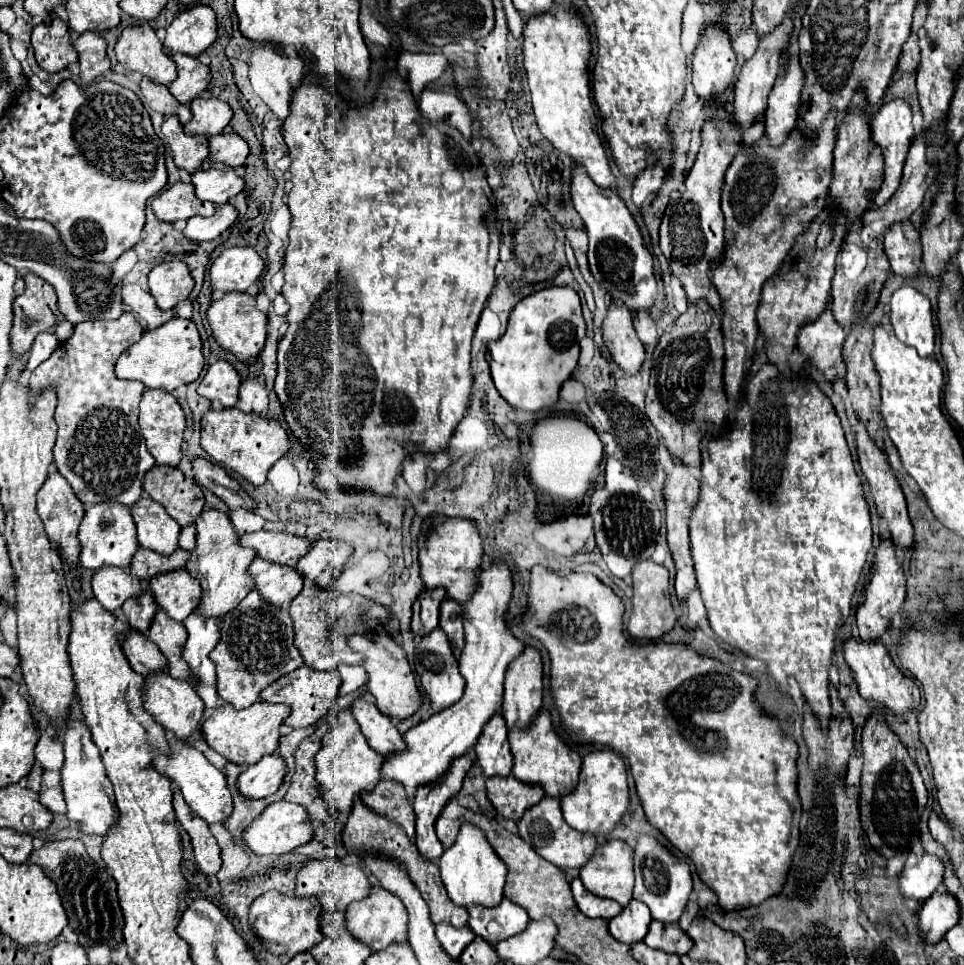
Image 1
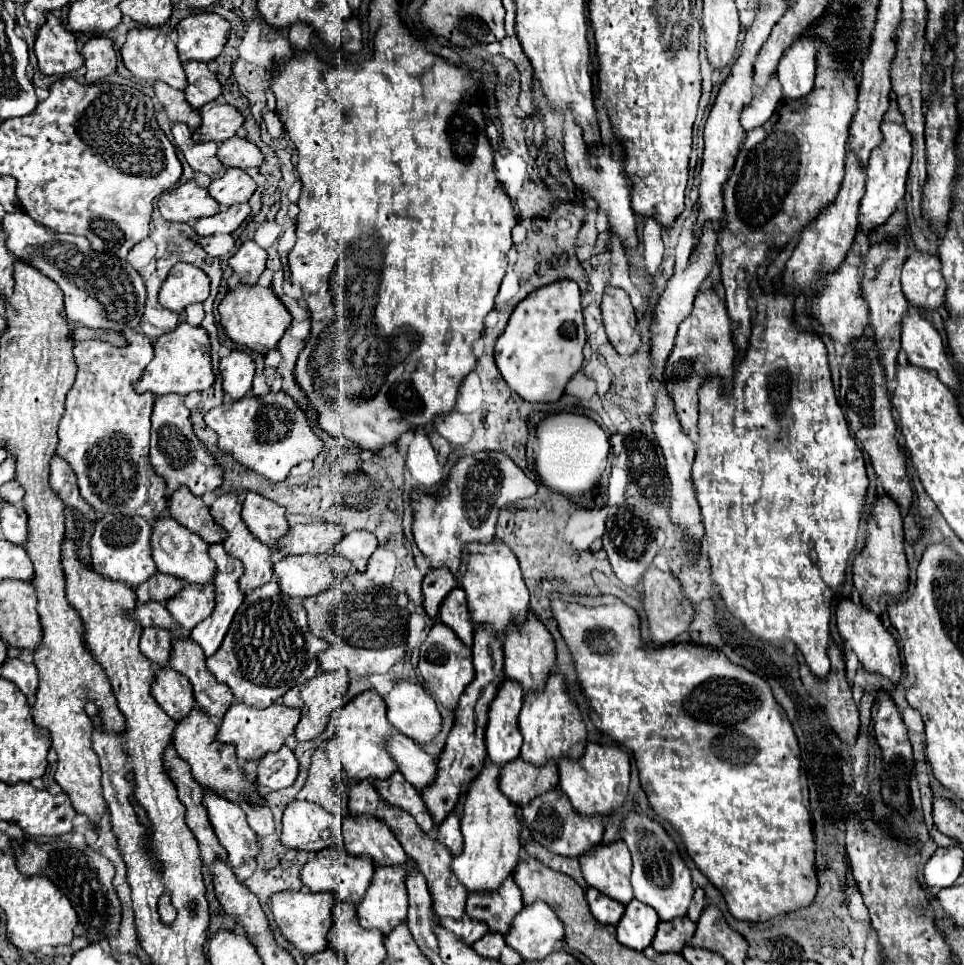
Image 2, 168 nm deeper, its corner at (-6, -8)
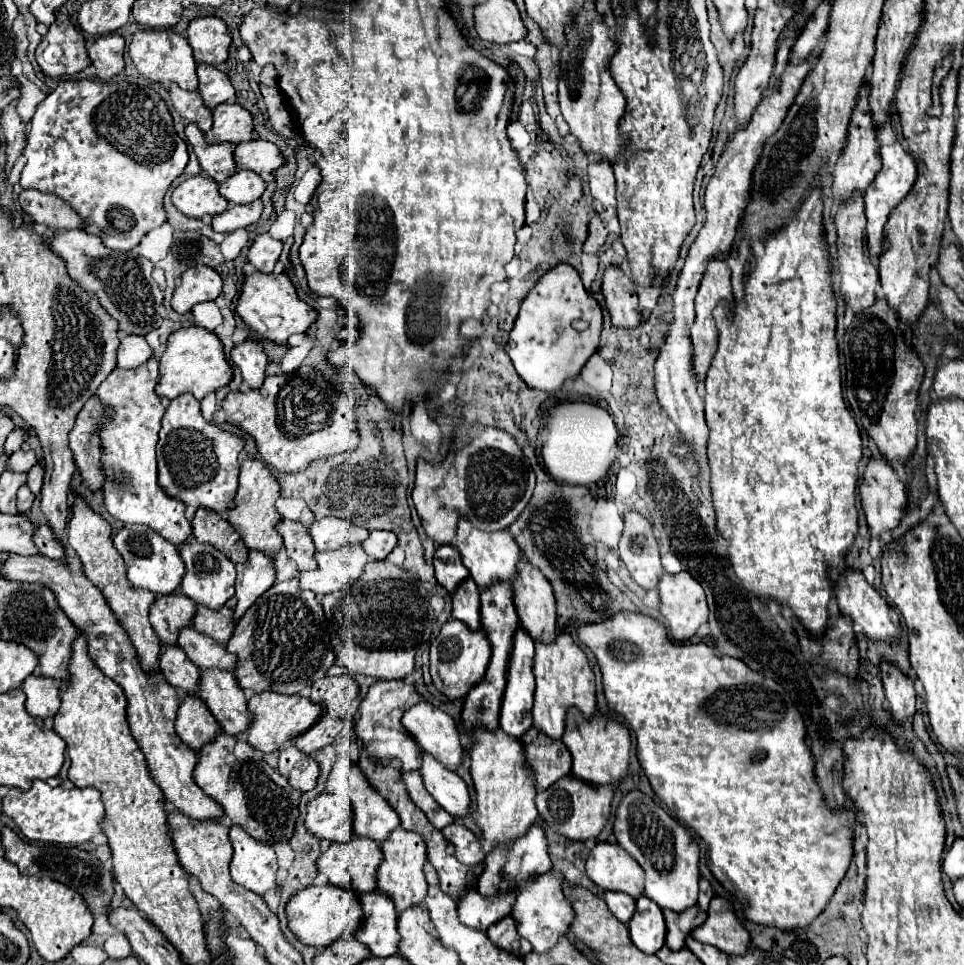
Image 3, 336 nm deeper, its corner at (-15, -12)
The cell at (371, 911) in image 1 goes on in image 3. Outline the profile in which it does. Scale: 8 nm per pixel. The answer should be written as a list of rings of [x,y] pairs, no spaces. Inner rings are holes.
[[[399,828],[395,830],[395,834],[391,834],[391,838],[387,838],[387,842],[383,842],[381,848],[383,862],[377,870],[377,888],[393,900],[397,914],[401,914],[407,908],[421,904],[427,896],[427,880],[423,872],[423,866],[427,862],[425,842],[423,838],[419,838],[419,834],[411,834],[409,830]]]

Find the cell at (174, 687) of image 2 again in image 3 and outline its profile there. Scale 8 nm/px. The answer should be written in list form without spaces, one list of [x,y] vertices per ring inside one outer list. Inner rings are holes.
[[[183,694],[183,700],[177,710],[175,730],[187,746],[191,746],[195,752],[203,746],[203,742],[209,742],[215,738],[215,734],[221,730],[205,702],[195,694]]]

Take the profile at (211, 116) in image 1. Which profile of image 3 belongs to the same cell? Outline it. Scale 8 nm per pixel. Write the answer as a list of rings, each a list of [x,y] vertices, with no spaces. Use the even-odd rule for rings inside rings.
[[[219,104],[213,110],[213,128],[205,132],[205,142],[207,144],[219,144],[219,142],[229,142],[229,144],[239,144],[245,140],[251,140],[253,132],[253,120],[249,110],[245,110],[239,104]]]

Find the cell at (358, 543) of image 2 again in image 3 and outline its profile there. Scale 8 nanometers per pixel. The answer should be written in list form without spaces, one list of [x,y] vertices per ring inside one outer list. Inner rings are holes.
[[[373,530],[361,548],[381,562],[369,562],[359,582],[347,590],[323,598],[327,630],[335,650],[335,664],[351,674],[373,676],[379,680],[401,680],[413,670],[415,652],[421,646],[425,630],[431,630],[435,620],[427,598],[427,588],[407,570],[393,566],[385,558],[397,546],[397,536],[387,530]]]

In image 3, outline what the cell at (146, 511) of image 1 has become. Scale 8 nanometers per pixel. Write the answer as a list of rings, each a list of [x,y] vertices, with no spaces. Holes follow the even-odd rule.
[[[187,540],[179,546],[179,556],[183,558],[183,564],[185,564],[185,576],[183,576],[183,582],[181,582],[181,592],[185,596],[189,596],[191,600],[195,600],[195,602],[199,602],[207,608],[219,608],[235,594],[235,588],[233,588],[233,584],[235,584],[235,566],[217,548],[213,548],[209,544],[197,544],[197,542]],[[205,554],[211,554],[211,558],[213,558],[211,566],[201,562],[201,558]]]

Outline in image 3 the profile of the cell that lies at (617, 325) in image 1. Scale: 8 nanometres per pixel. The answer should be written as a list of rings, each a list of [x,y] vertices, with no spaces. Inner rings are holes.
[[[609,266],[605,270],[603,296],[615,328],[635,330],[641,324],[641,310],[637,304],[635,284],[619,266]]]

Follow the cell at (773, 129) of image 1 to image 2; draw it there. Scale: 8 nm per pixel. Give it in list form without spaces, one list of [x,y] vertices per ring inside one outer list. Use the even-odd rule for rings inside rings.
[[[802,34],[796,46],[790,46],[786,54],[782,54],[782,62],[778,64],[778,80],[782,84],[784,98],[802,98],[814,86],[816,74],[816,46],[810,46],[810,38]]]

